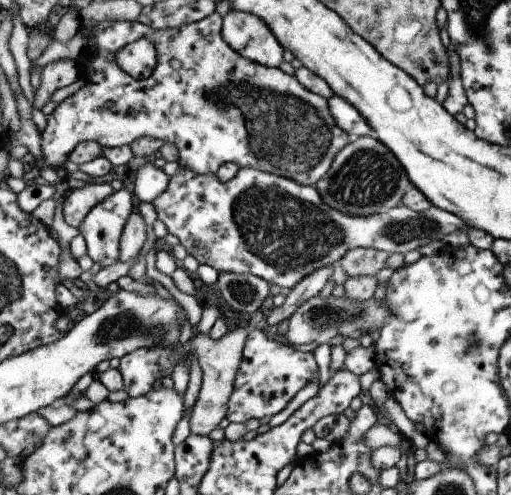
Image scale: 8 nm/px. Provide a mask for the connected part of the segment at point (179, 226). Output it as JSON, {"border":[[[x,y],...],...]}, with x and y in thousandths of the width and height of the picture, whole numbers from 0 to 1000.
{"border":[[[352,335],[333,360],[329,384],[309,396],[297,412],[307,440],[323,453],[329,469],[350,483],[366,513],[382,519],[389,533],[405,533],[429,554],[493,552],[517,562],[532,578],[564,584],[585,576],[595,562],[603,562],[626,541],[663,533],[685,505],[697,501],[795,513],[822,497],[851,497],[869,477],[888,473],[896,465],[920,465],[920,457],[900,436],[849,414],[828,430],[789,414],[753,430],[712,438],[673,432],[634,408],[632,394],[618,374],[587,372],[544,352],[485,337],[472,339],[458,364],[438,372],[425,352],[384,352],[376,339]]]}

